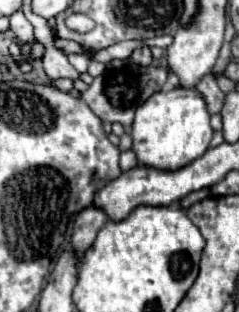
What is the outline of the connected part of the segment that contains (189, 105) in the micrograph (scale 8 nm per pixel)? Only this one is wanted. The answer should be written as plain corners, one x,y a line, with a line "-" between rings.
174,88
170,92
152,94
132,122
132,150
138,154
138,166
154,166
156,170
178,170
200,158
212,140
210,114
196,90

